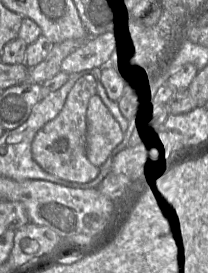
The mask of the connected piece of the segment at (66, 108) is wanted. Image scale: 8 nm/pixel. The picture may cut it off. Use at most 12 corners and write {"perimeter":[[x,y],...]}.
{"perimeter":[[84,76],[58,116],[35,135],[32,157],[76,183],[99,175],[86,154],[87,108]]}

